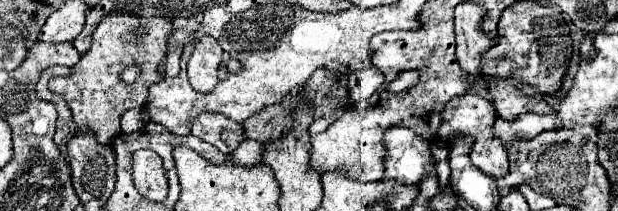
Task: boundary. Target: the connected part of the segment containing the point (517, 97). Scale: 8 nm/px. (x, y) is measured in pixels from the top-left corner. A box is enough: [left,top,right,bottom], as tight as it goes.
[490,83,550,119]

